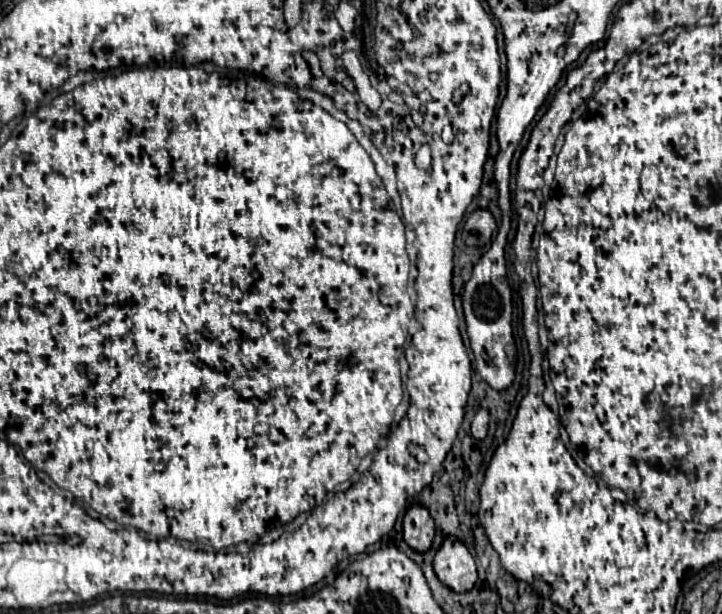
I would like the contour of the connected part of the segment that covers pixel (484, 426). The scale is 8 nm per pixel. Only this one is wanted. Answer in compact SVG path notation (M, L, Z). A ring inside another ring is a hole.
M486 410L478 412L476 418L474 418L474 422L472 422L472 436L474 436L474 440L482 442L482 440L486 438L486 434L488 434L488 424L490 424L488 412L486 412Z

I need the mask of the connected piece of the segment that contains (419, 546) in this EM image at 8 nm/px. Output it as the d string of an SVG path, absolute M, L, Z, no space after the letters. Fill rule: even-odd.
M424 506L408 508L404 516L404 542L416 552L428 552L434 540L434 520Z

